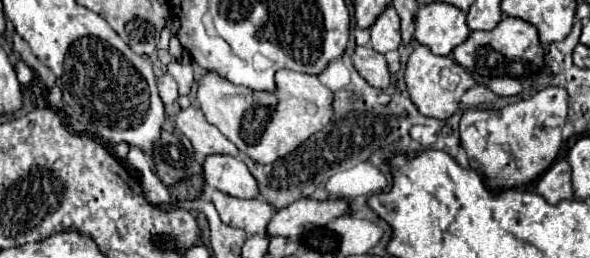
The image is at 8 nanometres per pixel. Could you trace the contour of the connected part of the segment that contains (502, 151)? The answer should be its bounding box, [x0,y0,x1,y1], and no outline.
[460,87,568,185]

